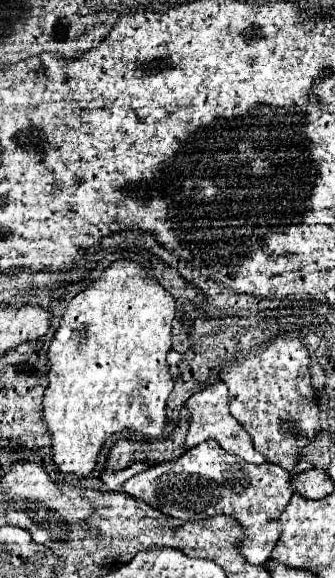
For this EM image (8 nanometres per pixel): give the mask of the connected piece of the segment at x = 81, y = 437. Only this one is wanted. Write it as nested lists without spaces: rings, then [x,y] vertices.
[[[127,260],[115,262],[113,266],[109,266],[103,272],[103,276],[99,280],[95,280],[89,288],[79,292],[69,302],[69,306],[65,308],[65,314],[63,314],[63,318],[59,322],[59,328],[55,330],[53,342],[51,342],[49,352],[47,352],[49,386],[45,388],[45,396],[43,396],[43,422],[45,422],[47,430],[51,432],[51,456],[53,456],[53,464],[57,466],[61,476],[73,474],[73,476],[79,476],[79,478],[89,478],[93,474],[93,468],[97,464],[97,456],[103,450],[105,440],[109,436],[113,436],[113,434],[129,432],[131,436],[141,436],[145,440],[151,440],[151,438],[159,438],[163,434],[163,430],[165,430],[165,422],[167,422],[165,406],[167,406],[167,400],[169,400],[169,396],[173,392],[173,380],[169,376],[169,366],[165,362],[165,356],[171,350],[171,320],[175,316],[175,298],[167,290],[163,290],[157,280],[149,278],[143,272],[145,270],[139,264],[135,264],[135,262],[127,262]]]

